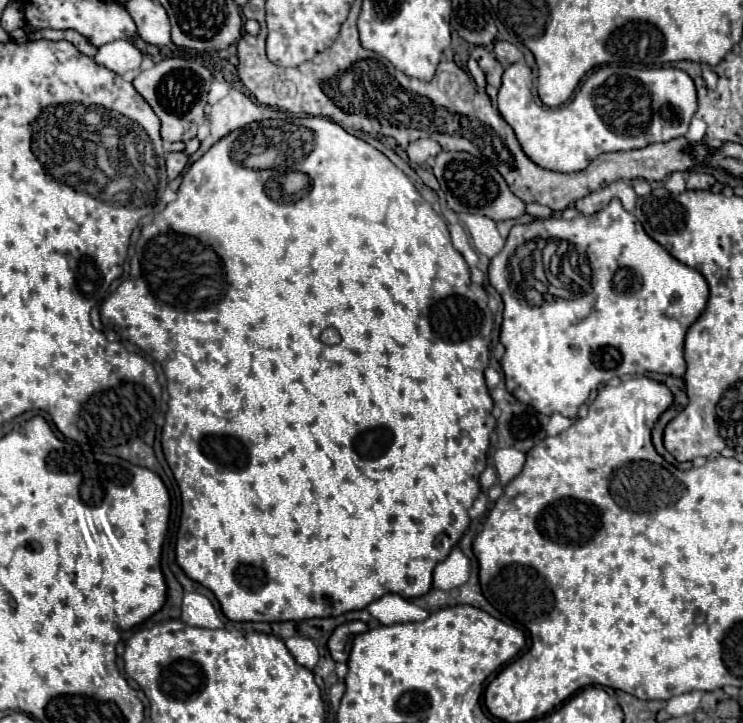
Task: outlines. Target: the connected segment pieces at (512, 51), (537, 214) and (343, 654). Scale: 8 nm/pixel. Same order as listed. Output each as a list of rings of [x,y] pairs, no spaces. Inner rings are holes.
[[[496,42],[496,44],[494,44],[494,52],[496,52],[498,62],[500,62],[504,68],[508,68],[510,64],[522,60],[522,52],[520,52],[514,44],[510,44],[510,42]]]
[[[526,204],[526,214],[534,216],[534,218],[550,218],[552,210],[542,204]]]
[[[342,624],[332,632],[332,636],[328,640],[328,650],[330,650],[330,656],[336,662],[346,662],[348,660],[354,636],[356,636],[356,632],[350,628],[350,624]]]

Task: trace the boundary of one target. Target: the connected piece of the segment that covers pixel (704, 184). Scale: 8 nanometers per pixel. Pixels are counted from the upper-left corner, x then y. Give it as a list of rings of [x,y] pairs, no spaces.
[[[694,170],[688,174],[688,188],[690,190],[706,190],[714,184],[714,176],[708,174],[708,172],[700,172],[700,170]]]

